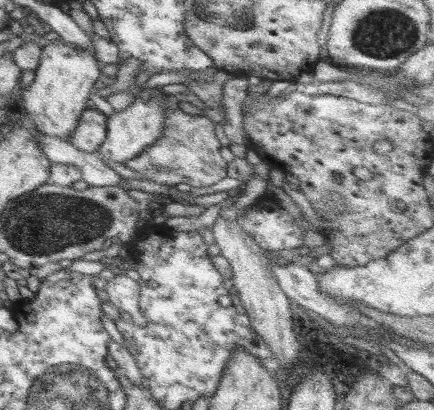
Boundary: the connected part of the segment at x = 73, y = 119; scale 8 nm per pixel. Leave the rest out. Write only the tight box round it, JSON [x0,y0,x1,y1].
[18,39,102,142]

